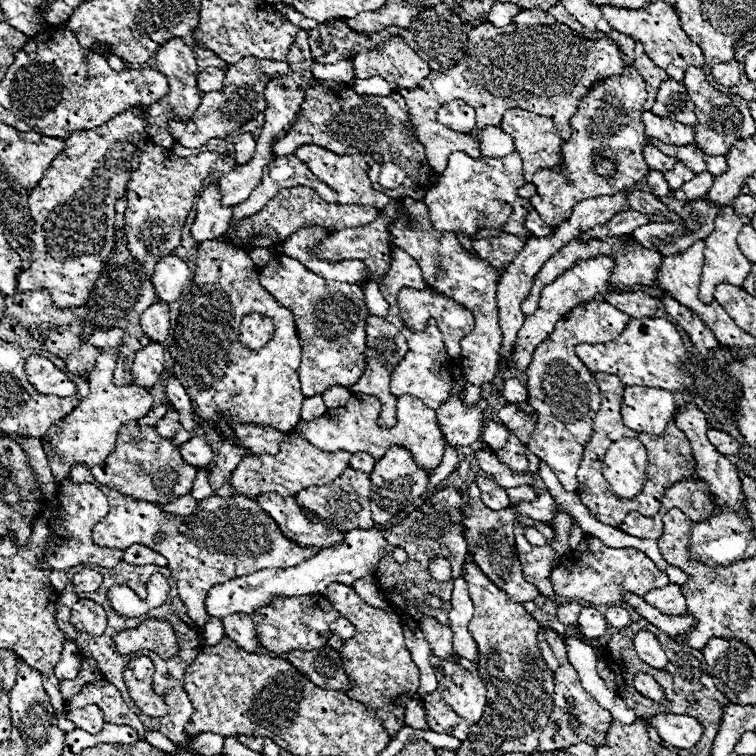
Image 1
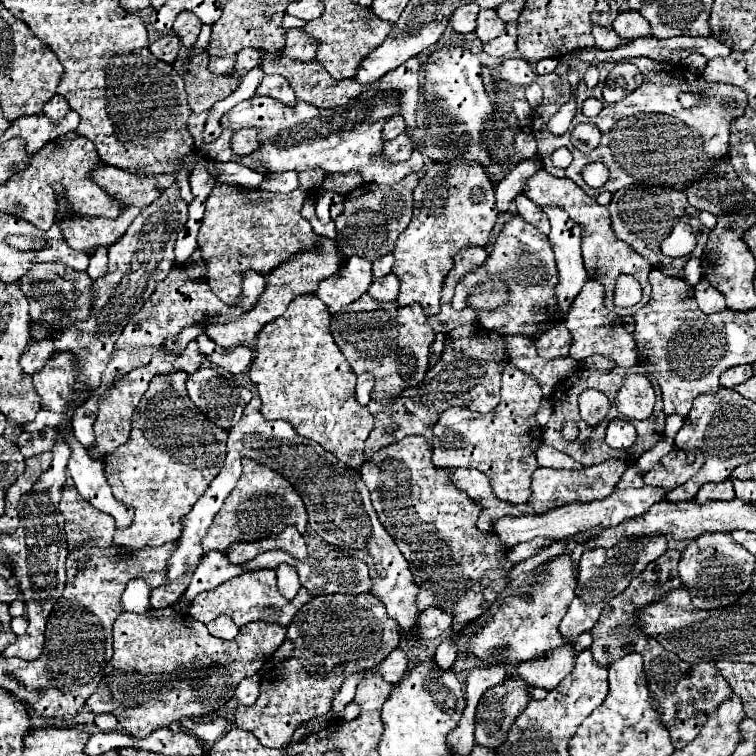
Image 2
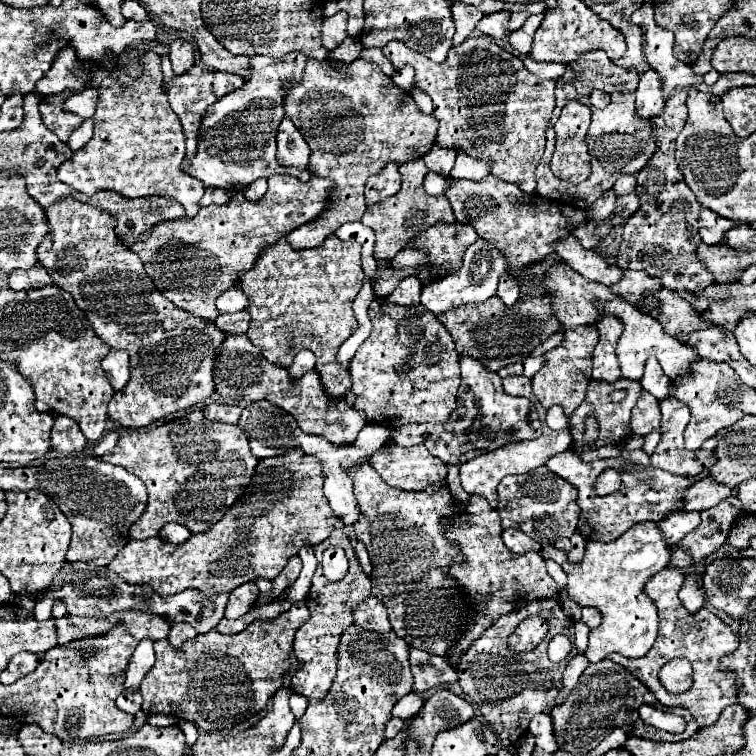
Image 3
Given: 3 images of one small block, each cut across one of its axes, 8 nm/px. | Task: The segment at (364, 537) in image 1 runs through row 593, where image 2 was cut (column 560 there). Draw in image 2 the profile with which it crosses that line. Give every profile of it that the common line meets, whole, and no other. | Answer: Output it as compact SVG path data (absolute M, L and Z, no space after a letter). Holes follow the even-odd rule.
M544 206L544 212L548 214L550 224L552 224L550 246L552 246L554 254L556 254L556 266L558 266L558 284L556 284L556 290L554 290L556 300L558 300L556 312L560 316L558 322L564 322L574 298L578 296L578 292L582 290L582 286L588 280L588 274L584 270L584 264L582 264L582 254L580 254L580 232L582 232L582 228L576 222L572 222L568 218L568 214L562 208L558 208L558 206Z

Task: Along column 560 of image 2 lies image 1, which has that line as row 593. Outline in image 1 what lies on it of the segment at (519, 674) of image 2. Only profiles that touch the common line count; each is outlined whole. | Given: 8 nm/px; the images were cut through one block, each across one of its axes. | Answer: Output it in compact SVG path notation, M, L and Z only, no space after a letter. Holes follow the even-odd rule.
M672 582L666 588L656 588L656 590L646 592L644 600L652 604L654 608L658 608L660 612L666 612L668 616L678 616L678 614L684 614L686 610L686 600L680 588Z

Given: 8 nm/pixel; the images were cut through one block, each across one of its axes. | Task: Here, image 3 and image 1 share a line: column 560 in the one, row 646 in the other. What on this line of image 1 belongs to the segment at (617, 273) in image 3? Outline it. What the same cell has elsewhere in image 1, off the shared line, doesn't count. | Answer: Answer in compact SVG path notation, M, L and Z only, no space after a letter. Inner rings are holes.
M234 614L234 616L226 616L222 618L226 636L232 638L240 648L244 648L246 652L258 652L260 644L256 638L256 626L254 620L246 614Z

